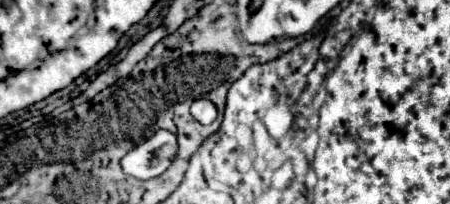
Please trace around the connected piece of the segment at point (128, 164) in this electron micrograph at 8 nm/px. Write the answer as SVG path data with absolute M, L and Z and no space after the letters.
M157 131L143 145L135 147L135 151L129 151L121 159L121 167L127 175L135 179L141 181L155 179L171 165L175 153L177 153L175 135L171 135L169 131Z

